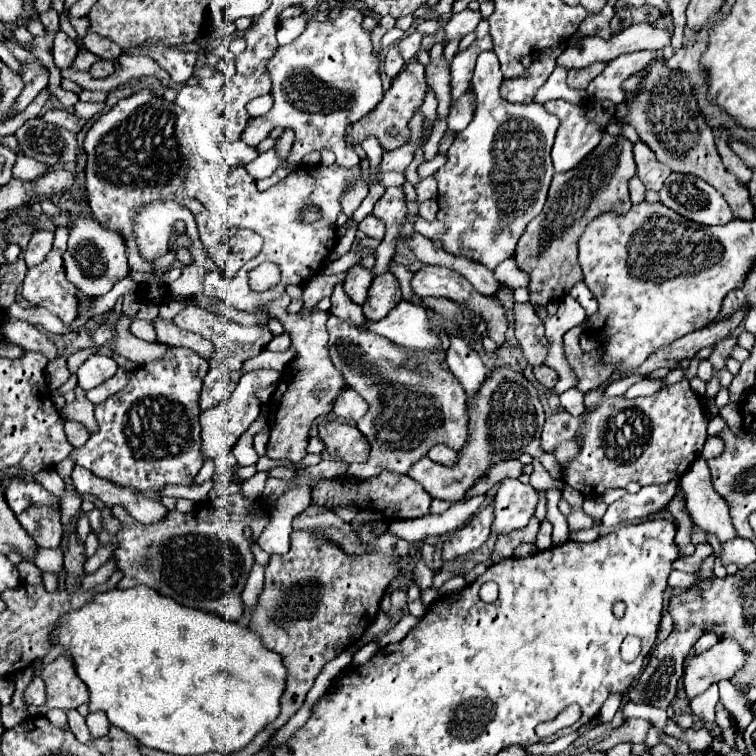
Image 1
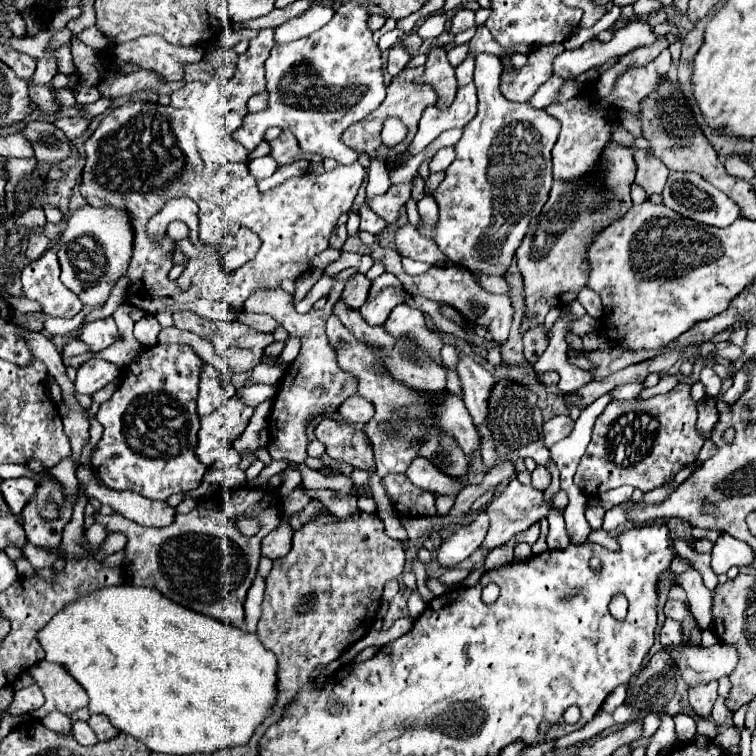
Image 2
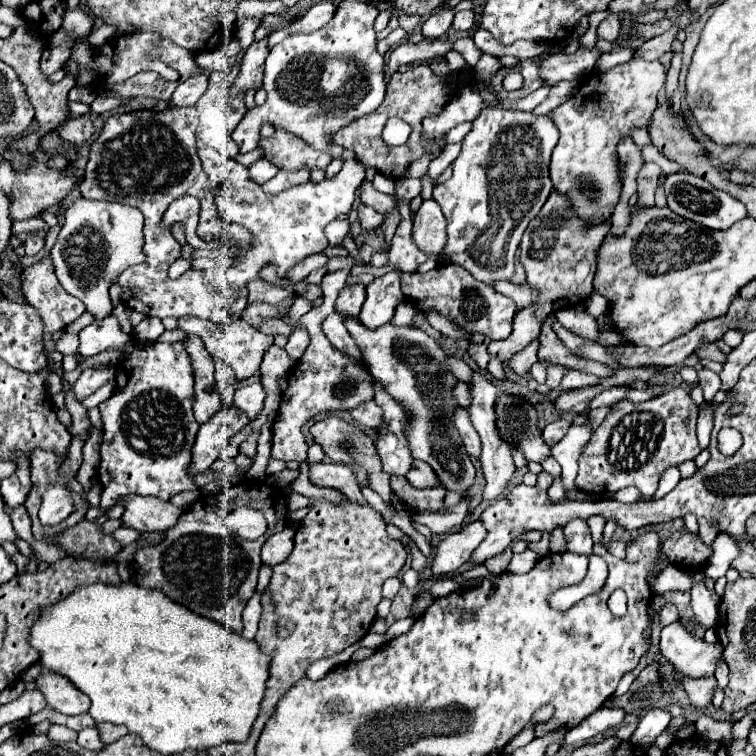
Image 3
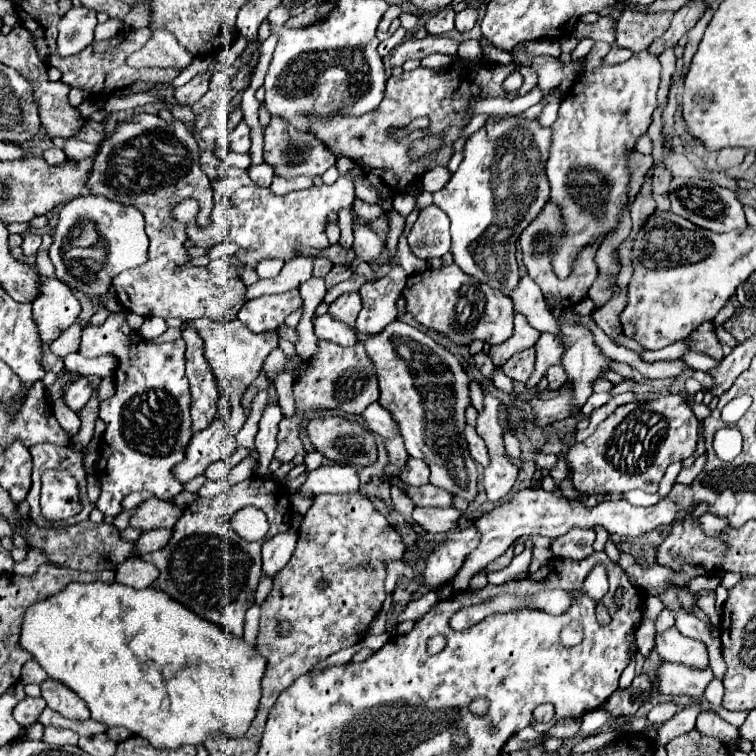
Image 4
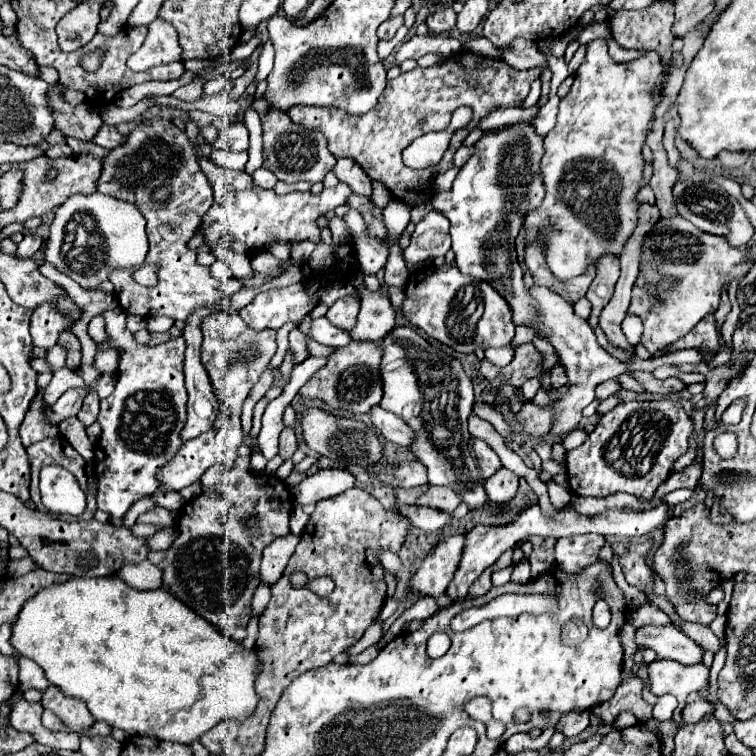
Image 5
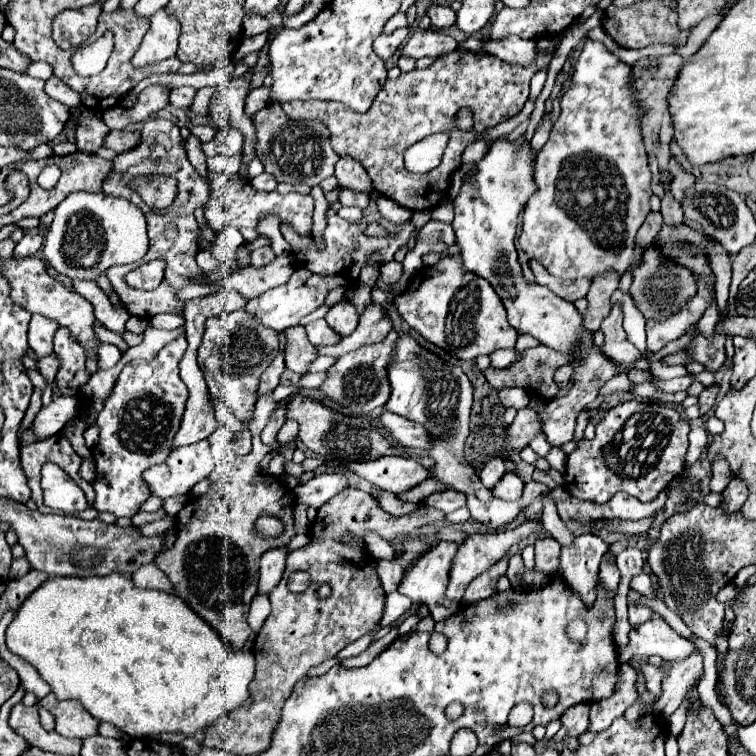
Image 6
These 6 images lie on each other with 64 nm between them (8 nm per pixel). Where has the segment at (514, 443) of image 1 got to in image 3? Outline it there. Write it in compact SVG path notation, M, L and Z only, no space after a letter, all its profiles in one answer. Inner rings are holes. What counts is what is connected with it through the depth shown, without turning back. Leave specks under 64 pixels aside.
M500 392L496 398L494 412L496 412L496 428L500 432L500 438L506 440L512 450L520 450L526 460L534 462L544 462L550 456L550 446L542 440L542 430L538 428L538 412L530 400ZM422 460L412 462L412 468L406 474L406 478L414 488L442 488L442 484L436 478L436 474L432 472L432 468L428 464L424 464Z

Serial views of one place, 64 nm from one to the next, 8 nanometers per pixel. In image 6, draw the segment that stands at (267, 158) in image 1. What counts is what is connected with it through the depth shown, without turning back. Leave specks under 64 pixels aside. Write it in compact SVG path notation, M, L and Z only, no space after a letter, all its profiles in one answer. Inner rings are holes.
M262 172L260 176L252 178L250 182L252 182L252 186L258 188L258 190L276 190L276 184L278 184L276 178L272 178L272 174L268 174L268 172Z

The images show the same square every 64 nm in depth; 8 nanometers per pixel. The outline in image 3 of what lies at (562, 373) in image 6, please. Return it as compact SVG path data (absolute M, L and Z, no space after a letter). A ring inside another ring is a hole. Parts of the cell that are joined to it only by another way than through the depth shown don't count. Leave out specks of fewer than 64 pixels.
M550 366L548 368L548 378L546 378L546 386L550 388L550 390L554 390L554 388L558 388L558 384L560 384L560 380L562 380L562 376L564 376L564 366Z

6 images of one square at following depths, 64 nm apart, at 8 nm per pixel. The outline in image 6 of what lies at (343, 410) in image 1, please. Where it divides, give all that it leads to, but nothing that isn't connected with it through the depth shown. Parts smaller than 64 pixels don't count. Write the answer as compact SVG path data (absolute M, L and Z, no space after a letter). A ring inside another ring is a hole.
M382 410L382 414L378 416L384 432L398 444L406 446L406 448L420 448L426 450L430 440L424 432L424 428L420 428L420 424L412 424L410 420L404 420L398 414L392 414L388 410Z

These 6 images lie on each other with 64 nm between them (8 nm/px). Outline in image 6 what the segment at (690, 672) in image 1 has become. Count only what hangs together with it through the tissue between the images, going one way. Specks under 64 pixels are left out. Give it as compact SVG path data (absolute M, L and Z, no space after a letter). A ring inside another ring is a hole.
M660 616L632 628L630 646L620 648L620 662L628 662L630 656L658 654L662 660L686 660L694 652L694 642L674 632Z

